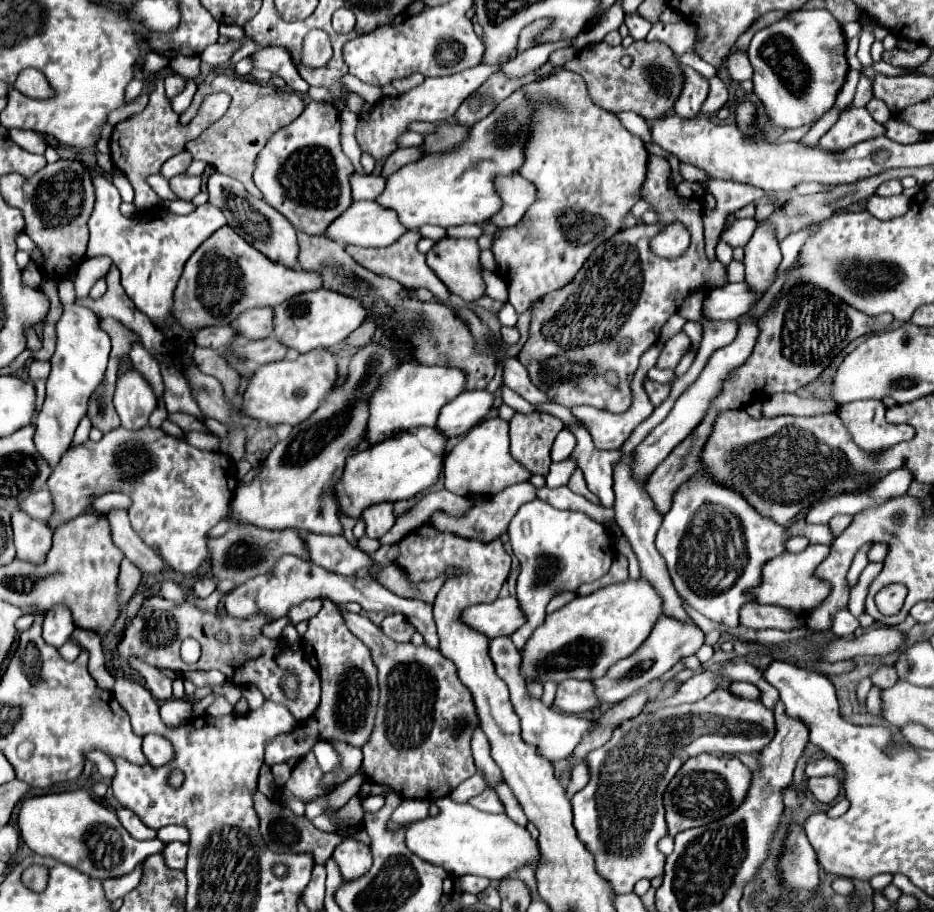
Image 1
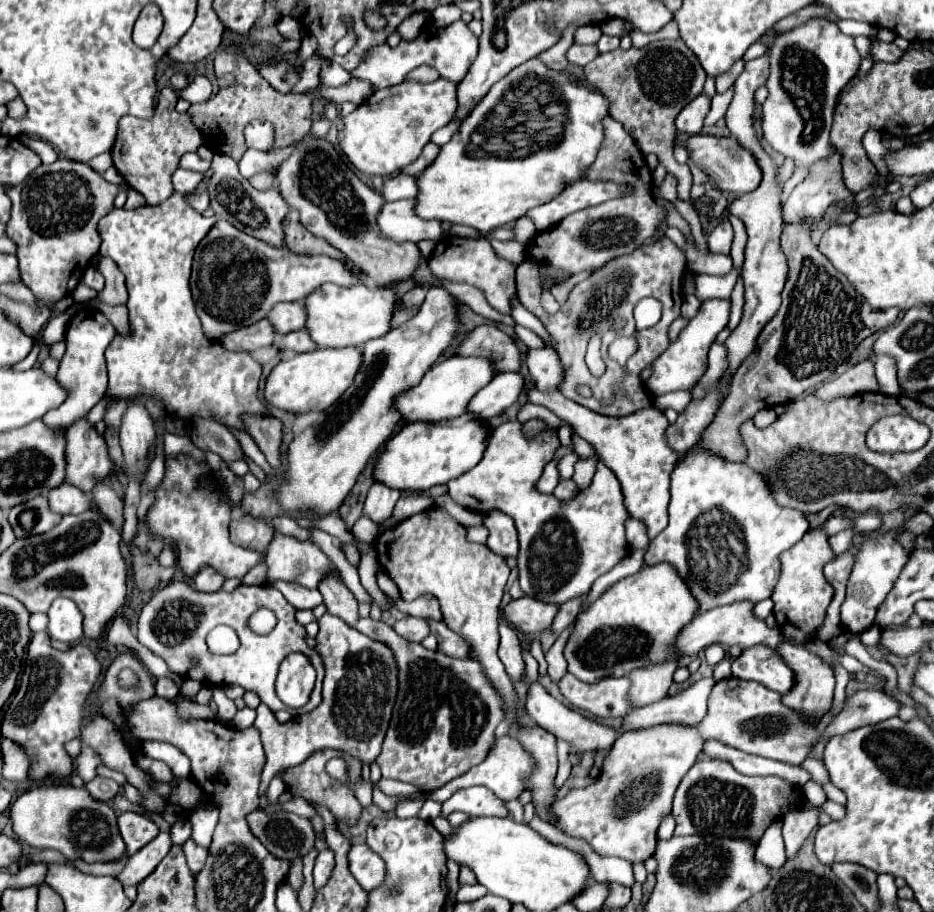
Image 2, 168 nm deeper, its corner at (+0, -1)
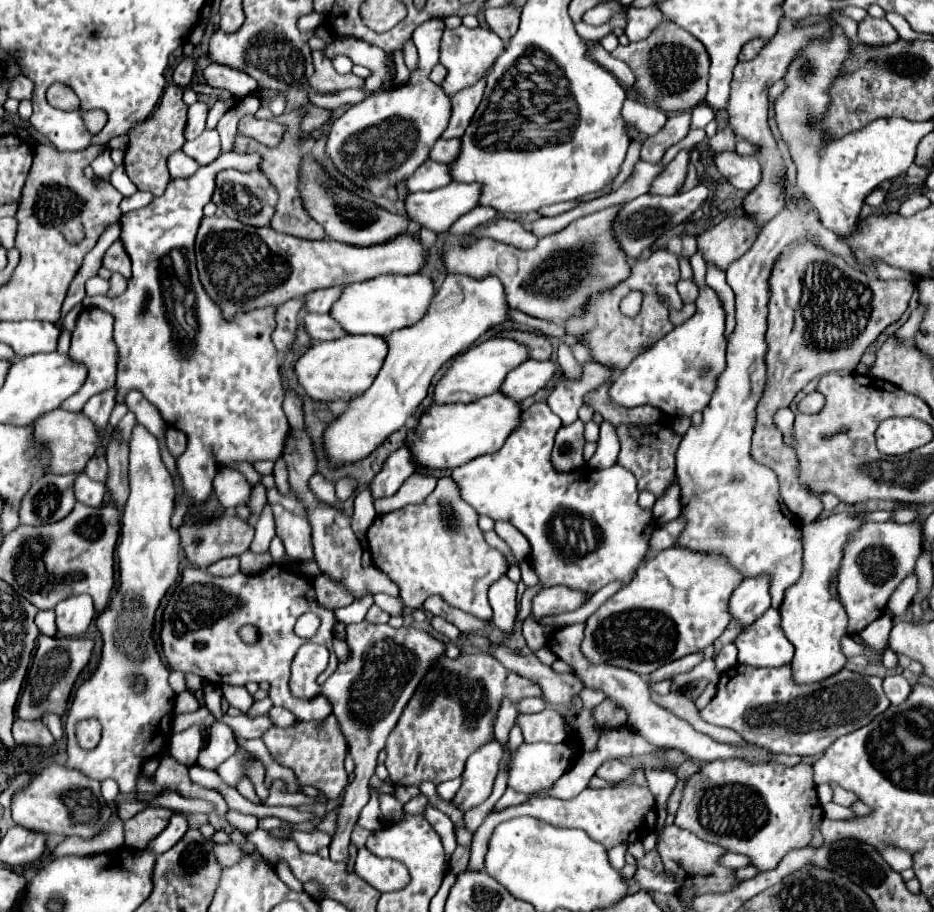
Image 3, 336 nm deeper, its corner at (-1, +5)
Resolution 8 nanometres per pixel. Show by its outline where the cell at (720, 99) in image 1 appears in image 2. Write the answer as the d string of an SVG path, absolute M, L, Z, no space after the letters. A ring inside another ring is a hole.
M738 60L728 72L724 72L720 78L716 78L716 92L724 92L734 84L734 78L744 70L744 60Z

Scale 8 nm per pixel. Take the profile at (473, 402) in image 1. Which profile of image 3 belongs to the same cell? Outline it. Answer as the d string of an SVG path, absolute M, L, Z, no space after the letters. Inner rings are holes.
M527 360L525 364L513 368L509 376L505 376L505 384L501 384L501 394L511 396L511 400L525 400L541 390L555 376L553 362L537 362Z

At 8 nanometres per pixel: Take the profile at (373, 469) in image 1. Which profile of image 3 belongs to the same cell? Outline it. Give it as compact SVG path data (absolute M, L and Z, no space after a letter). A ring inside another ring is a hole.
M501 392L475 400L473 404L433 404L425 414L421 414L419 424L413 430L413 440L409 442L413 462L429 470L453 470L477 456L497 452L513 428L517 428L519 414L519 402Z

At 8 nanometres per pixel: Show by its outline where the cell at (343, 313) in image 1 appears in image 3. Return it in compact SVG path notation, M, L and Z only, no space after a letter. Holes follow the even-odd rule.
M425 274L377 276L373 280L345 286L341 290L341 300L335 300L329 314L341 324L347 334L387 336L389 332L415 324L425 314L433 292L433 282Z

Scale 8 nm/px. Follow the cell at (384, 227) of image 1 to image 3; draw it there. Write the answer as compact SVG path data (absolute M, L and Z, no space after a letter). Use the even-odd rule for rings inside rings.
M451 182L431 192L411 192L405 198L405 212L421 228L445 234L461 214L477 206L479 190L479 184Z

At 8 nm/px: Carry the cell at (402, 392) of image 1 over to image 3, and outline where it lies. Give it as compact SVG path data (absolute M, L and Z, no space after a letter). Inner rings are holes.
M493 336L481 344L475 344L469 350L461 352L457 358L453 358L449 368L441 376L441 380L435 384L433 402L435 404L455 404L455 402L469 404L473 400L479 400L481 396L489 396L499 390L507 372L525 360L527 360L527 348L515 340Z

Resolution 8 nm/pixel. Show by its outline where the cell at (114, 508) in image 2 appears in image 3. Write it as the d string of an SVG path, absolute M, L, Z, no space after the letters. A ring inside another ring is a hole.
M93 456L85 468L85 474L91 478L91 480L97 480L101 484L107 482L107 474L109 474L109 468L107 468L107 462L105 462L105 456Z

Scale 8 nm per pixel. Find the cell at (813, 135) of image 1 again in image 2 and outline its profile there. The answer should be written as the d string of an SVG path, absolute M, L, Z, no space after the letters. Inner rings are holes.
M874 40L870 46L870 54L862 60L860 64L860 72L858 74L866 74L870 70L870 64L874 64L874 60L882 60L882 62L896 62L902 56L902 50L894 44L894 42L882 42L882 40Z

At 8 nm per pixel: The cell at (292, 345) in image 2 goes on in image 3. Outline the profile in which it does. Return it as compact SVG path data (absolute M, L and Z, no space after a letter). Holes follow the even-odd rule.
M307 314L301 322L305 332L309 334L311 340L323 342L323 340L337 340L345 336L341 326L329 316L329 314Z

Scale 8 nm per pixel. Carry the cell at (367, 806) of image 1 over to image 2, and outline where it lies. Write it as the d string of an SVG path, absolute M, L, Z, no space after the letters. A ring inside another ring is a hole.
M374 788L374 802L376 802L384 812L392 812L392 810L394 810L394 806L396 806L396 802L398 802L398 798L386 796L382 790Z

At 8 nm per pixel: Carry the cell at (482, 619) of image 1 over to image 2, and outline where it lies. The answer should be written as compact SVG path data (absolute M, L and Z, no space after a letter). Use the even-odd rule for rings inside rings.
M524 596L520 600L512 600L506 606L504 614L506 614L506 620L512 622L512 626L516 626L520 632L540 634L542 630L552 626L558 614L558 606Z

